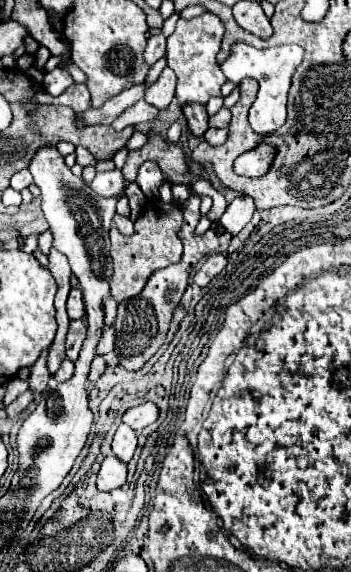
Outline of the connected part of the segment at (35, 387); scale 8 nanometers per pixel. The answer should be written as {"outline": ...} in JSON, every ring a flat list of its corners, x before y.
{"outline":[[48,350,38,358,36,364,30,366,30,378,28,378,28,384,30,386,28,386,28,390,32,394,42,394,46,390,46,384,48,384,48,378,50,378,50,374,48,374,48,370,44,366,46,356,48,356]]}

